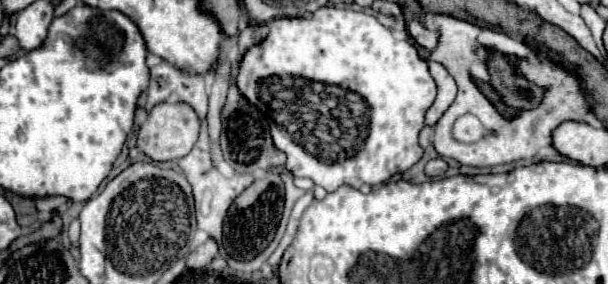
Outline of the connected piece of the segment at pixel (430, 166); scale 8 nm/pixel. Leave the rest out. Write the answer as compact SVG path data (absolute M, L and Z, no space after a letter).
M441 157L431 159L431 161L425 165L425 173L427 173L429 177L441 177L441 175L445 175L445 171L447 171L447 163L445 163L445 159L441 159Z

